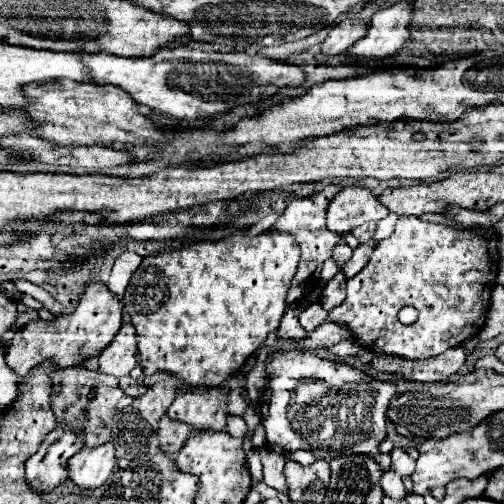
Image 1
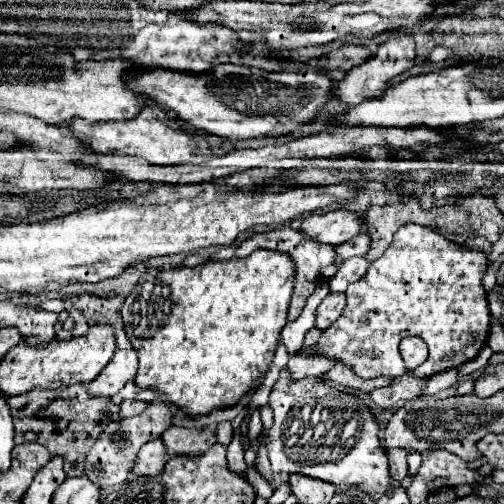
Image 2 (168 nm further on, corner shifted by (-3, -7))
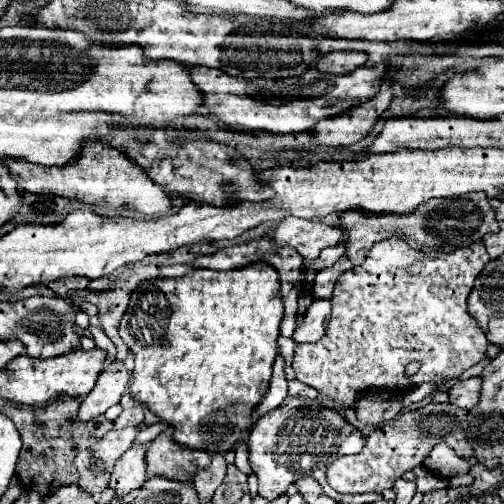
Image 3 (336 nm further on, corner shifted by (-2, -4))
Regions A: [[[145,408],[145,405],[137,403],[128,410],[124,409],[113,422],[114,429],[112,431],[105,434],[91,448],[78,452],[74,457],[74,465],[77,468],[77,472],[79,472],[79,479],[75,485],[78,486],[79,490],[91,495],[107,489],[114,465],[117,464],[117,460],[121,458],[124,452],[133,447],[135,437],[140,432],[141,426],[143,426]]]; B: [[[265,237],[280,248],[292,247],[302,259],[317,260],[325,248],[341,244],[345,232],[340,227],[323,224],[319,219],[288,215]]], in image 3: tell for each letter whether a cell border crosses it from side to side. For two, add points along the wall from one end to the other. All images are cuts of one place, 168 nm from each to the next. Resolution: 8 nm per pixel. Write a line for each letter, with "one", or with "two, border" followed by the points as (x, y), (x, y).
A: two, border (140, 427), (129, 426), (113, 430)
B: one

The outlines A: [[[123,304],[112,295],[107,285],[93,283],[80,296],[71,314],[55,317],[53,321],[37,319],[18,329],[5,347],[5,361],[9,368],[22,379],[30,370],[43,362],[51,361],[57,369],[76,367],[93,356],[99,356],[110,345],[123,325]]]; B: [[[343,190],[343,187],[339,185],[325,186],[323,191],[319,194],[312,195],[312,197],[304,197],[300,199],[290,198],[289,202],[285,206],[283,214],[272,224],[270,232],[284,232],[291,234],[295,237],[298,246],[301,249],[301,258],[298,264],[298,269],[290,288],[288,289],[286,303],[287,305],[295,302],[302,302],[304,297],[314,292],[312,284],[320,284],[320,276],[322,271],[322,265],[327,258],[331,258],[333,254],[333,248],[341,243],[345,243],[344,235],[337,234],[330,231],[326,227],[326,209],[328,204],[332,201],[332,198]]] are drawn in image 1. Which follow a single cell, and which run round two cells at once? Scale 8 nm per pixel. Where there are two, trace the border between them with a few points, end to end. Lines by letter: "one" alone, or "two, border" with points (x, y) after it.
A: one
B: one

